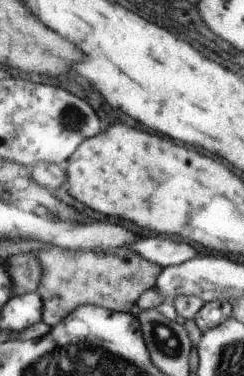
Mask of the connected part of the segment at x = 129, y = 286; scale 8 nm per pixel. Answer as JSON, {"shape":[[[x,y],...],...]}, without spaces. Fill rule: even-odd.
{"shape":[[[51,246],[37,251],[37,256],[43,260],[46,269],[42,287],[38,290],[46,301],[44,321],[52,327],[61,324],[85,304],[105,306],[115,312],[131,312],[141,296],[155,286],[157,276],[163,270],[132,247],[96,251]]]}

